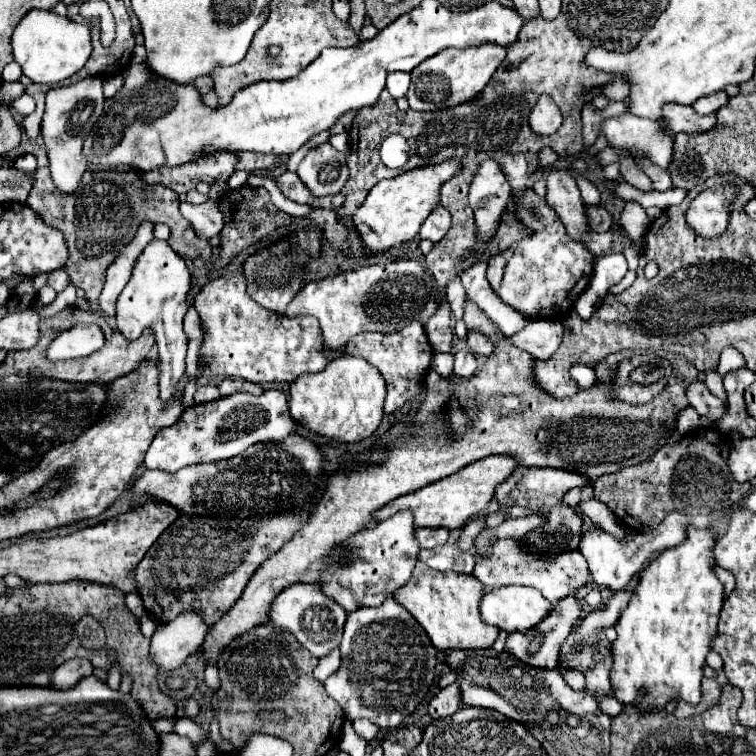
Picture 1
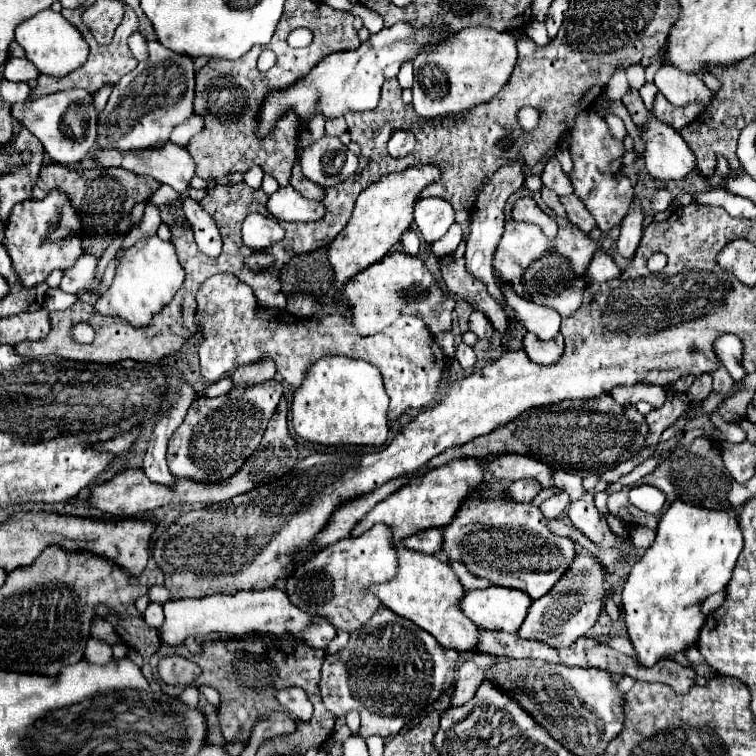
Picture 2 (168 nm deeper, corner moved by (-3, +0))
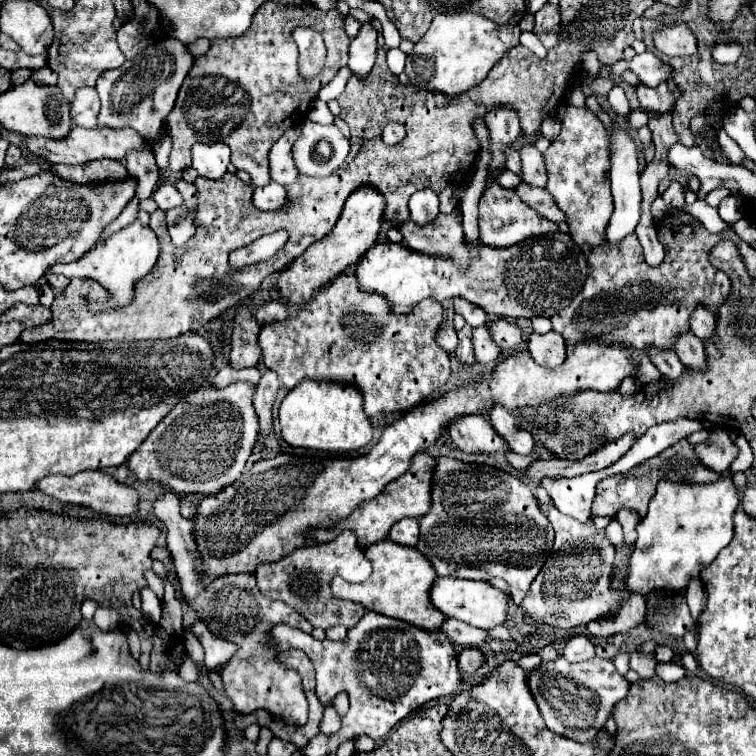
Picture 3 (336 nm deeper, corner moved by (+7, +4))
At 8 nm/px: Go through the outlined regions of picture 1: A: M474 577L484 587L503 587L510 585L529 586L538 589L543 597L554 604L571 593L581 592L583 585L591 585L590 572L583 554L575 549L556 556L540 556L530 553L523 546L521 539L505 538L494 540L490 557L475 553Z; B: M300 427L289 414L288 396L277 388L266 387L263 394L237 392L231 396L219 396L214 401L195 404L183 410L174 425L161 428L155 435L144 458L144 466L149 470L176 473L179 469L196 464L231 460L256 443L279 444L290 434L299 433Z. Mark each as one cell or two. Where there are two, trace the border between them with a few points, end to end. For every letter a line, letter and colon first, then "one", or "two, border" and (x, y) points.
A: one
B: one

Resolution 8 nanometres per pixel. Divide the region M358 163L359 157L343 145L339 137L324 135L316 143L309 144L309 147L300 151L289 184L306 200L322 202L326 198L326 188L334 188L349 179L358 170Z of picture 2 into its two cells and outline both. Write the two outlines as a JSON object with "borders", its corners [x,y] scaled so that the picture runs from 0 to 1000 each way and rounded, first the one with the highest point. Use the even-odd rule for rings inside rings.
{"borders":[[[[429,179],[397,200],[394,214],[401,233],[431,251],[462,237],[474,225],[475,208],[448,181]]],[[[392,213],[386,224],[382,243],[394,253],[405,265],[426,267],[431,262],[431,253],[427,247],[417,245],[414,239],[401,233],[396,214]]]]}

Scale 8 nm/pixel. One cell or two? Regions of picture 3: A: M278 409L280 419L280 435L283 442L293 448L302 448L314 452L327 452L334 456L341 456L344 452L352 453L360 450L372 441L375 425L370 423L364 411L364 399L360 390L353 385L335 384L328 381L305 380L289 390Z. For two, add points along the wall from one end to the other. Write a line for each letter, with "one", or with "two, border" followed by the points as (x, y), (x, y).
A: one

